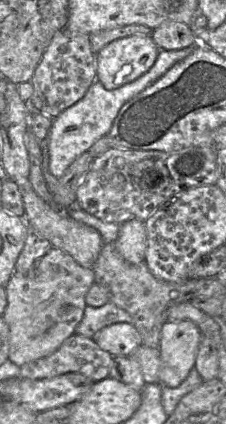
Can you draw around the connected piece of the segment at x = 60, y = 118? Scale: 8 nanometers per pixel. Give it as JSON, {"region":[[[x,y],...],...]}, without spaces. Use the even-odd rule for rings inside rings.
{"region":[[[195,37],[195,44],[179,50],[160,50],[153,66],[136,80],[114,90],[106,90],[101,82],[95,80],[86,94],[77,103],[53,118],[49,131],[48,155],[49,171],[60,178],[66,169],[101,137],[107,136],[120,109],[140,92],[162,77],[172,66],[192,53],[194,46],[208,47],[201,38]]]}

